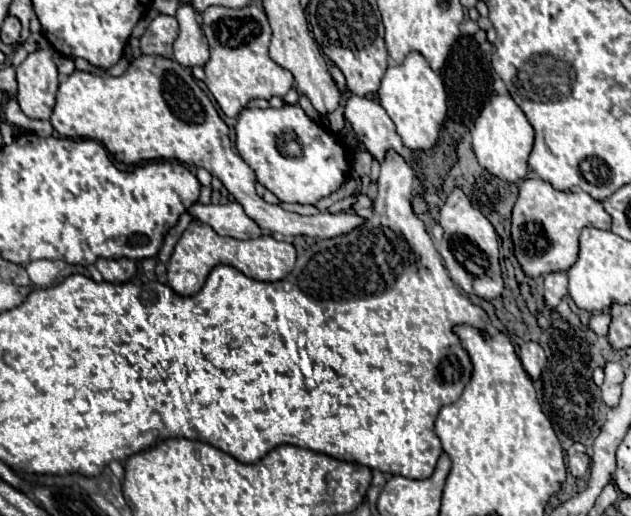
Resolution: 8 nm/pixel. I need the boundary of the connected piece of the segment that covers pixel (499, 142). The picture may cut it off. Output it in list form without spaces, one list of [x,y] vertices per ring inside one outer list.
[[[492,96],[492,100],[480,112],[472,128],[472,148],[478,158],[478,164],[490,174],[498,176],[504,182],[520,182],[528,176],[528,156],[534,144],[534,130],[526,120],[524,112],[516,106],[510,96]]]

